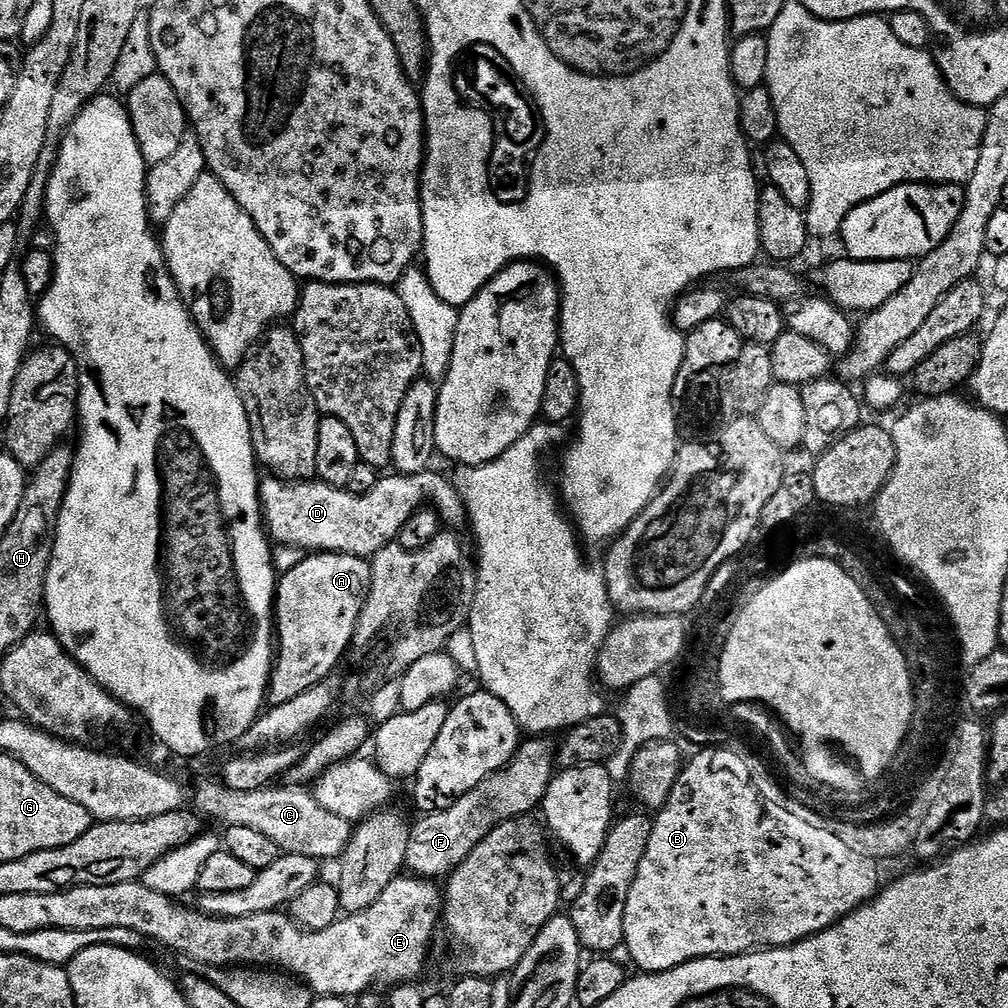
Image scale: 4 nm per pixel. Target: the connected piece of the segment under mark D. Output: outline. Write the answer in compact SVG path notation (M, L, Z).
M433 470L414 472L411 474L391 474L385 480L380 480L369 492L352 492L343 488L335 488L321 482L319 479L285 482L280 478L261 479L260 506L262 520L266 531L277 545L289 544L292 548L305 548L308 554L318 552L341 552L347 556L362 556L371 558L378 550L393 543L399 537L402 526L412 519L412 513L419 512L425 506L431 506L441 521L448 526L465 523L466 509L464 500L456 493L455 483L444 476L439 476Z

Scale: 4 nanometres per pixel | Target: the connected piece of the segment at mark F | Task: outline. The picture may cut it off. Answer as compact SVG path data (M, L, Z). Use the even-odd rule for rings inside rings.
M528 738L521 743L520 748L514 754L514 758L508 763L508 767L499 772L490 774L474 790L470 790L462 798L452 801L451 805L443 810L433 811L425 820L420 820L412 828L410 846L406 850L406 868L411 875L421 878L447 877L461 862L502 822L512 819L514 816L527 816L535 813L543 805L544 795L550 786L553 776L558 771L558 752L548 738Z

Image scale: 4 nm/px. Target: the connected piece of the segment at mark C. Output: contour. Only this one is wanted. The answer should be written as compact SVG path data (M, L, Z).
M202 778L197 782L193 794L191 791L190 804L197 815L218 820L225 827L247 826L265 834L287 855L314 857L321 862L326 862L328 858L339 859L354 831L351 821L331 814L309 791L280 787L238 791L224 787L217 779Z

